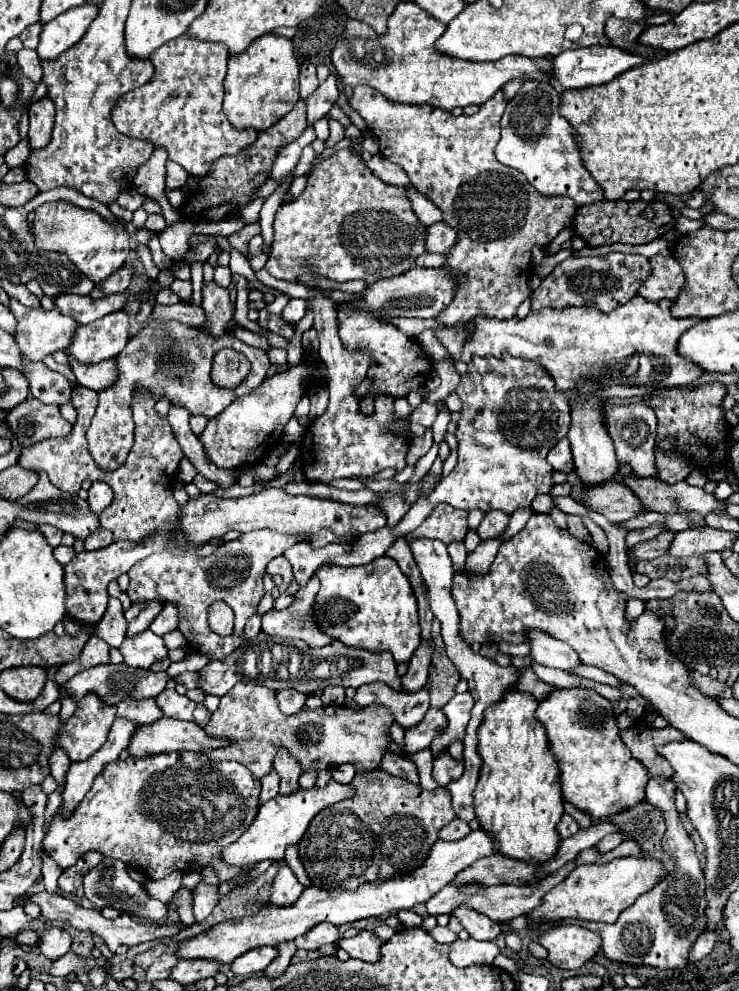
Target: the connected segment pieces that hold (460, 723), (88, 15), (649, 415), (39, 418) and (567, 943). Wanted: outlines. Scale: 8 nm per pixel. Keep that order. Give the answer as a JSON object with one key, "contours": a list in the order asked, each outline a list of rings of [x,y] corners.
{"contours":[[[[465,692],[465,694],[455,694],[443,706],[443,714],[447,716],[447,726],[433,738],[433,742],[429,746],[433,756],[445,752],[451,742],[465,738],[465,728],[467,728],[473,704],[475,704],[475,700],[473,700],[471,692]]],[[[85,4],[73,10],[67,10],[65,14],[53,18],[51,22],[43,24],[37,54],[41,60],[53,60],[65,50],[69,50],[73,44],[81,40],[81,36],[87,32],[91,20],[97,16],[97,6]]],[[[635,400],[631,404],[611,404],[605,402],[605,428],[615,444],[615,454],[617,454],[617,462],[619,464],[627,464],[631,466],[631,470],[635,474],[641,476],[649,476],[649,478],[657,478],[657,464],[655,464],[655,428],[657,428],[657,418],[653,414],[653,410],[641,402]]],[[[35,398],[15,406],[9,412],[7,422],[11,424],[13,438],[17,438],[19,444],[35,444],[45,438],[65,436],[71,430],[71,424],[63,420],[59,406],[43,404]]],[[[563,924],[551,926],[545,932],[541,932],[539,944],[547,948],[547,960],[553,966],[575,970],[599,952],[601,938],[597,938],[595,932],[585,930],[581,926]]]]}

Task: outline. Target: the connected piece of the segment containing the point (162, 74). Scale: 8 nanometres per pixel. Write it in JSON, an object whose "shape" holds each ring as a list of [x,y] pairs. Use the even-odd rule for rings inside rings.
{"shape":[[[179,36],[151,54],[155,76],[145,86],[119,98],[113,108],[113,124],[121,134],[151,140],[165,146],[169,158],[181,164],[189,174],[205,174],[215,158],[233,156],[247,142],[255,142],[253,130],[229,126],[223,114],[223,78],[229,52],[215,42],[201,42],[191,36]],[[171,94],[175,94],[171,98]]]}

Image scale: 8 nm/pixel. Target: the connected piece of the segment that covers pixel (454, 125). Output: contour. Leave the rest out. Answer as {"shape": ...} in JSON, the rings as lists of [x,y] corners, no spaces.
{"shape":[[[355,86],[351,108],[361,114],[367,122],[369,132],[379,138],[379,150],[385,158],[401,166],[411,184],[431,198],[443,212],[443,220],[457,232],[457,244],[445,254],[445,266],[451,274],[457,274],[457,290],[453,302],[435,316],[439,324],[467,322],[473,314],[489,314],[495,318],[515,316],[517,306],[529,298],[529,276],[531,268],[531,248],[547,246],[563,228],[569,226],[573,210],[577,208],[569,198],[545,198],[537,194],[525,176],[509,166],[503,166],[495,158],[495,146],[499,142],[499,120],[507,106],[503,90],[497,90],[493,98],[481,104],[479,112],[473,116],[453,116],[447,110],[437,110],[429,104],[401,104],[385,98],[381,92],[369,86]]]}

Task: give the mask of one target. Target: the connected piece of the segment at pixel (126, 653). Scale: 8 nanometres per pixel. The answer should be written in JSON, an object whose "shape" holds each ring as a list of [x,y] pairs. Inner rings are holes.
{"shape":[[[145,630],[133,638],[125,638],[119,652],[125,658],[125,664],[133,668],[149,668],[153,662],[167,658],[167,646],[161,636],[155,636],[151,630]]]}

